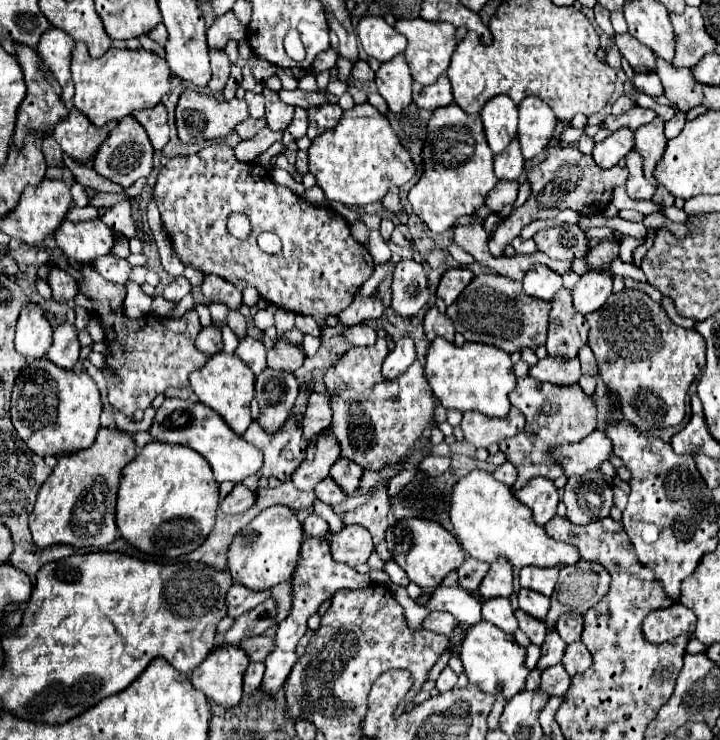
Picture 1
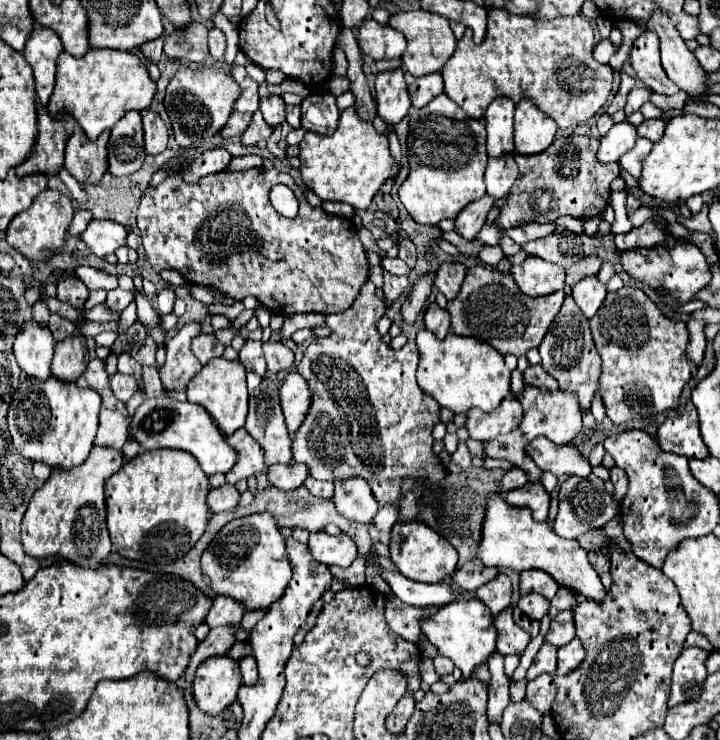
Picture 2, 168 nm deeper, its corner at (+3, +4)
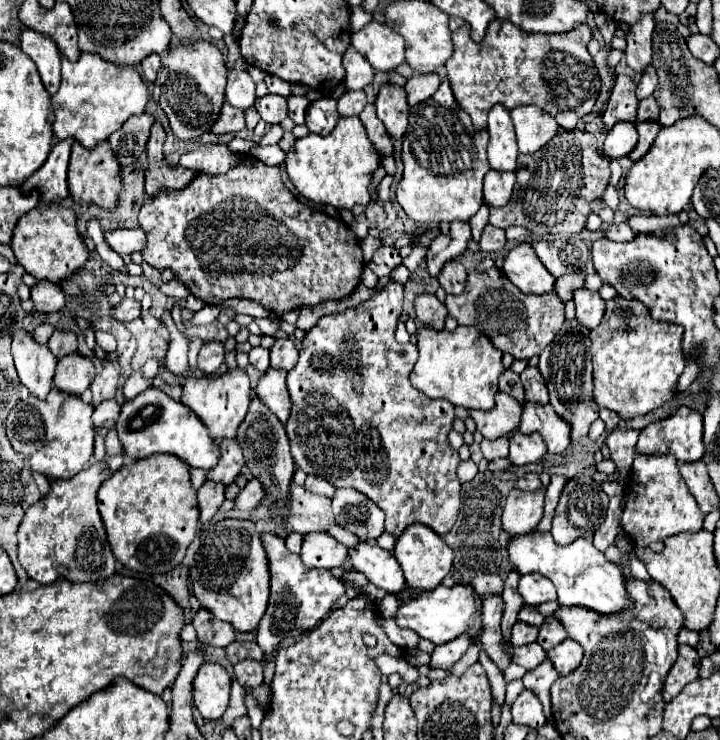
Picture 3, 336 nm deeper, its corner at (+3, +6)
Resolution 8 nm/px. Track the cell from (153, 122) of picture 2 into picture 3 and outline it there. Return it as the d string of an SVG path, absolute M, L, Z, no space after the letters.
M160 122L152 126L152 134L148 140L148 170L146 170L146 194L148 198L154 198L156 192L162 190L178 190L187 186L196 170L190 170L181 166L170 166L164 162L162 144L166 139L166 132Z

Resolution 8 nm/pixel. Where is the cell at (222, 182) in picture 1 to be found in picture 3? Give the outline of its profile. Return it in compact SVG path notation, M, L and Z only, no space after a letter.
M242 156L228 174L196 174L186 188L148 198L138 220L148 236L142 258L160 272L170 268L196 298L210 306L220 306L230 298L248 298L274 314L284 314L294 308L346 298L360 284L364 258L360 242L350 228L296 200L284 188L280 168L266 166L252 156Z

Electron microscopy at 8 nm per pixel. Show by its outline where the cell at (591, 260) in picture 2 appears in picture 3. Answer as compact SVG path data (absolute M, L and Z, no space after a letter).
M568 274L568 276L560 276L554 284L554 292L558 294L558 298L562 302L568 302L572 300L572 292L582 288L584 286L584 278L582 276L576 276L576 274Z

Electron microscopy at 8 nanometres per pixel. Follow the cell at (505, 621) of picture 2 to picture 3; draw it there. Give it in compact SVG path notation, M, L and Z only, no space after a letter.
M526 644L524 648L514 648L514 664L526 668L526 670L534 670L538 664L542 664L546 660L546 652L540 648L540 644Z

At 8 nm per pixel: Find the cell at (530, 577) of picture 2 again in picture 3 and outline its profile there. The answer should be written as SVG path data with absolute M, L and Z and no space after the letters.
M522 576L518 592L530 606L556 600L556 588L550 580L544 580L544 576Z

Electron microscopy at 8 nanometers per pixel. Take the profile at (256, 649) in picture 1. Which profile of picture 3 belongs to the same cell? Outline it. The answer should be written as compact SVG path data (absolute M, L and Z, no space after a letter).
M232 642L226 648L226 658L228 658L230 664L238 664L244 658L254 658L254 660L262 662L264 660L262 656L264 654L262 654L262 650L258 648L256 642Z

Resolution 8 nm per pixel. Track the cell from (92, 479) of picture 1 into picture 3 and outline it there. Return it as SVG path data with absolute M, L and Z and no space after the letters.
M94 462L72 480L54 480L48 496L28 508L18 530L18 560L32 580L40 584L54 584L58 578L66 578L70 582L100 582L114 574L116 558L112 556L110 544L106 540L106 530L96 506L98 488L106 478L110 478L110 474L112 472L108 472L104 462Z

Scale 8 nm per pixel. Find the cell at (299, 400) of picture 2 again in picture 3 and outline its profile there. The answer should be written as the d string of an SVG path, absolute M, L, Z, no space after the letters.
M270 368L260 378L260 382L254 390L254 394L278 416L278 420L282 424L286 424L288 412L290 412L290 406L292 406L292 402L288 400L288 390L284 388L284 384L286 384L286 372Z

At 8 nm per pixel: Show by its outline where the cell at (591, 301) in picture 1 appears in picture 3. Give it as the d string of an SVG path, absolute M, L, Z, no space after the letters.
M580 288L576 290L574 304L576 304L576 320L580 320L580 324L584 324L588 330L594 330L596 324L602 322L606 302L600 298L598 292Z

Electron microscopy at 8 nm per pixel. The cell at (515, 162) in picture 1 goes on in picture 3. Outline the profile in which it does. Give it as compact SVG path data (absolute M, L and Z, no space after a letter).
M490 170L486 176L484 176L484 202L488 206L494 206L494 208L502 208L508 204L510 196L512 196L512 188L514 188L514 182L516 182L516 176L514 172L506 174L506 172L496 172L496 170Z

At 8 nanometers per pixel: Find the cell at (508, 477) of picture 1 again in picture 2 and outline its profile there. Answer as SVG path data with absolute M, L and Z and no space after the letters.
M510 468L506 474L504 474L504 478L502 478L502 492L508 492L508 490L512 490L512 488L518 488L518 486L522 486L522 484L526 484L528 482L528 478L526 478L526 474L524 474L524 470L518 470L518 468Z

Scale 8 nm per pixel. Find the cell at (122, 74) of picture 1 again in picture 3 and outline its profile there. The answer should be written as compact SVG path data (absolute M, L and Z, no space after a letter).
M82 52L78 62L62 60L62 84L52 96L54 108L54 134L58 140L74 138L84 148L92 150L98 142L108 140L130 116L144 112L150 100L148 88L136 68L116 68L96 54Z

